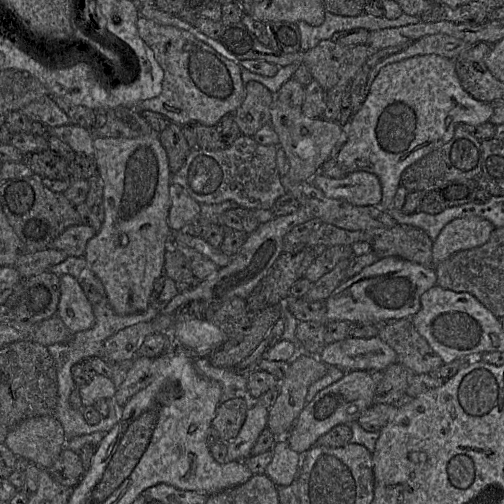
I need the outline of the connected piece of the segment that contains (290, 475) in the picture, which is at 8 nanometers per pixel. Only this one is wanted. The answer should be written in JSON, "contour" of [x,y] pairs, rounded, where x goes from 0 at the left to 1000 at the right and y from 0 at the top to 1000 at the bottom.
{"contour":[[[552,869],[538,895],[540,911],[526,942],[548,964],[573,964],[591,942],[597,903],[573,887],[565,869]]]}

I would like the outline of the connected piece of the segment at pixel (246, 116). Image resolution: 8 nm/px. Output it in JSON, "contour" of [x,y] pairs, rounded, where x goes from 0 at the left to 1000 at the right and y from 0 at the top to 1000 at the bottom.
{"contour":[[[510,161],[486,167],[484,198],[462,226],[478,266],[500,272],[522,248],[536,246],[544,192]]]}

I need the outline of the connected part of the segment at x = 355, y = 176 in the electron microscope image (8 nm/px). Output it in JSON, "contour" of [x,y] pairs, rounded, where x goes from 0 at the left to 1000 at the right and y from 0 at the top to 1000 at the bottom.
{"contour":[[[724,339],[692,343],[673,355],[631,343],[617,355],[617,363],[647,391],[683,397],[706,409],[750,409],[758,395],[750,351]]]}

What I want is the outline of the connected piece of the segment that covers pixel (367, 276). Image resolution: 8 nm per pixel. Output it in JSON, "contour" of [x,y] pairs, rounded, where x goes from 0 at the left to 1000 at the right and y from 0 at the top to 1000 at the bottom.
{"contour":[[[788,510],[756,512],[671,567],[645,595],[651,639],[764,643],[768,637],[815,633],[835,611],[835,587],[865,565],[863,530],[841,530]]]}

